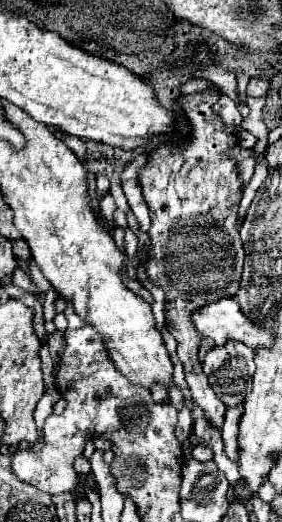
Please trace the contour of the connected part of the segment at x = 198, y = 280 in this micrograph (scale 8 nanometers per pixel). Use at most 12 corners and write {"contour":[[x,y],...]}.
{"contour":[[184,95],[192,139],[160,145],[138,181],[148,277],[166,293],[192,399],[226,405],[198,361],[192,309],[236,293],[238,137]]}

